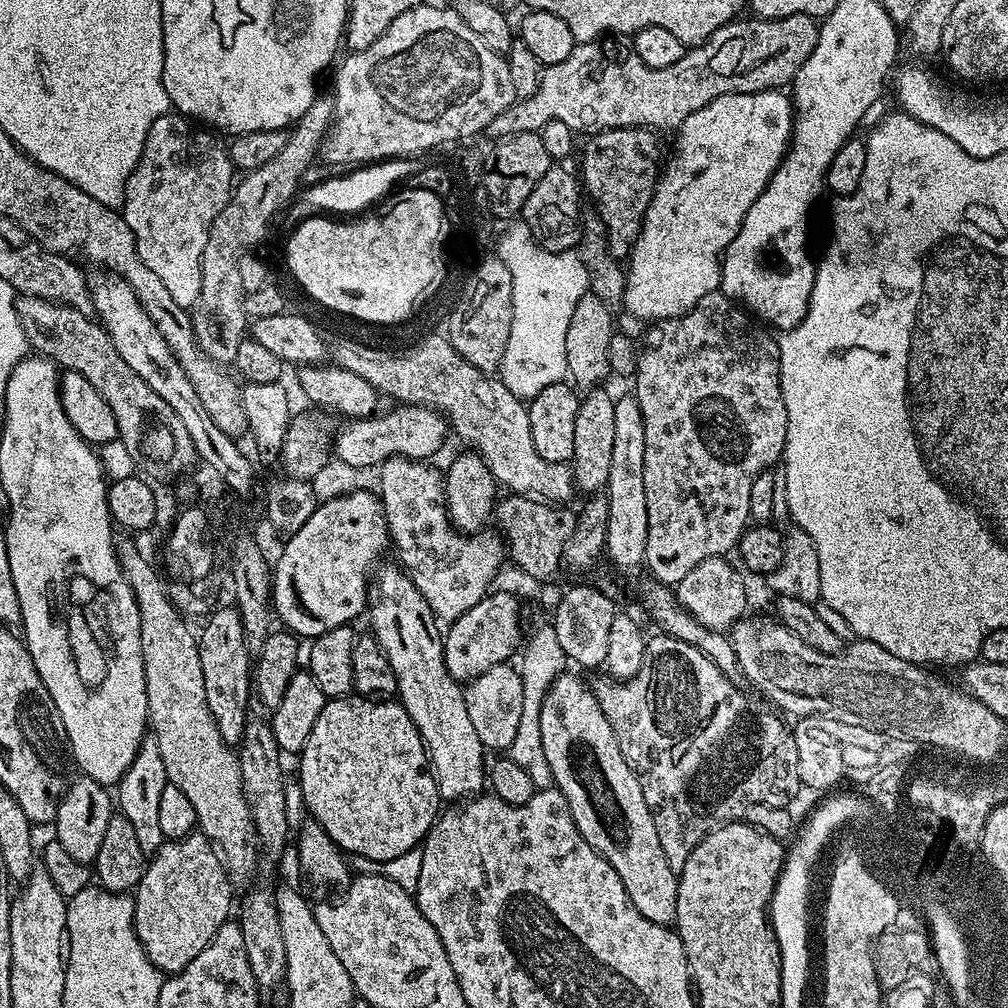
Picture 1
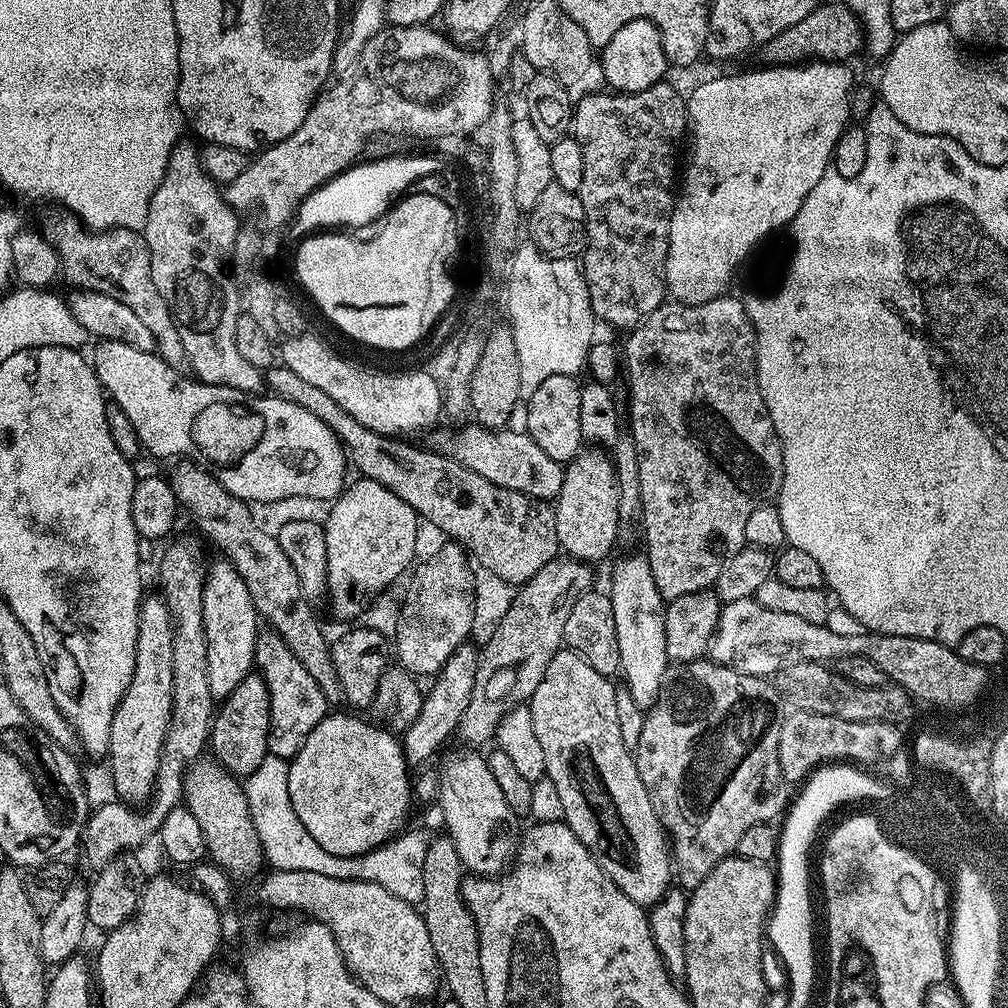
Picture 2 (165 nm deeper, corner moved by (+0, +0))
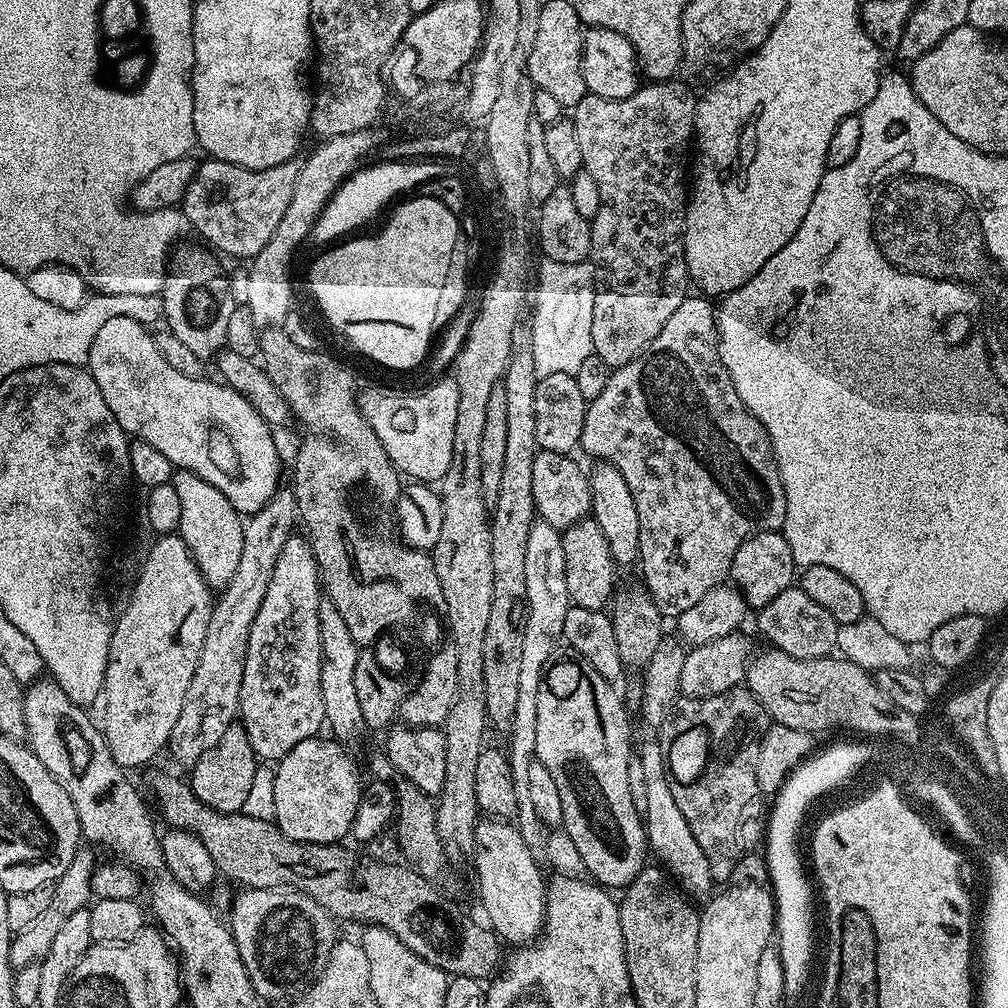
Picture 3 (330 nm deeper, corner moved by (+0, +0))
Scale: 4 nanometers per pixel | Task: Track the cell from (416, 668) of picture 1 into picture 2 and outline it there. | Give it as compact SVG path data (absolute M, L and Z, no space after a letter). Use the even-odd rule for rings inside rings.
M464 751L468 752L446 761L438 771L438 805L440 804L440 816L444 819L443 831L454 842L454 850L458 850L460 863L469 873L480 878L495 878L505 871L514 858L518 846L518 817L512 813L510 806L506 806L506 797L502 795L494 774L490 774L487 759L476 753L479 751Z

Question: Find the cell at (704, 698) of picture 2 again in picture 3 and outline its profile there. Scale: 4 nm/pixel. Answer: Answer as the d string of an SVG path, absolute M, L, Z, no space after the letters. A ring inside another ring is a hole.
M737 686L728 692L723 692L717 696L707 696L701 700L689 700L681 698L676 701L674 715L671 717L670 723L663 729L662 740L666 745L666 763L668 766L668 778L670 780L670 794L674 794L674 802L678 802L686 822L690 822L690 830L694 833L694 838L698 838L698 846L702 846L702 854L706 854L706 858L710 862L710 874L713 881L724 882L731 881L732 871L738 862L738 858L742 858L746 853L753 851L757 847L756 843L761 843L762 837L766 832L766 797L760 791L758 786L758 774L756 773L756 763L758 762L758 750L762 738L766 734L770 723L770 717L767 710L760 705L758 698L749 692L747 687Z

